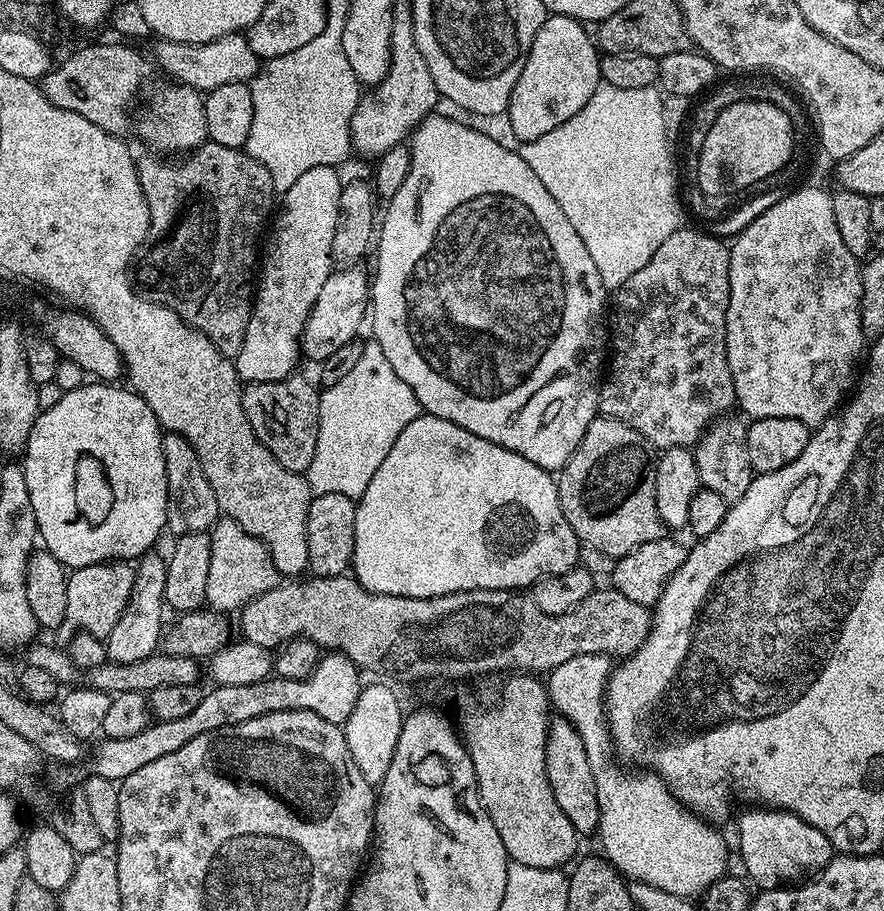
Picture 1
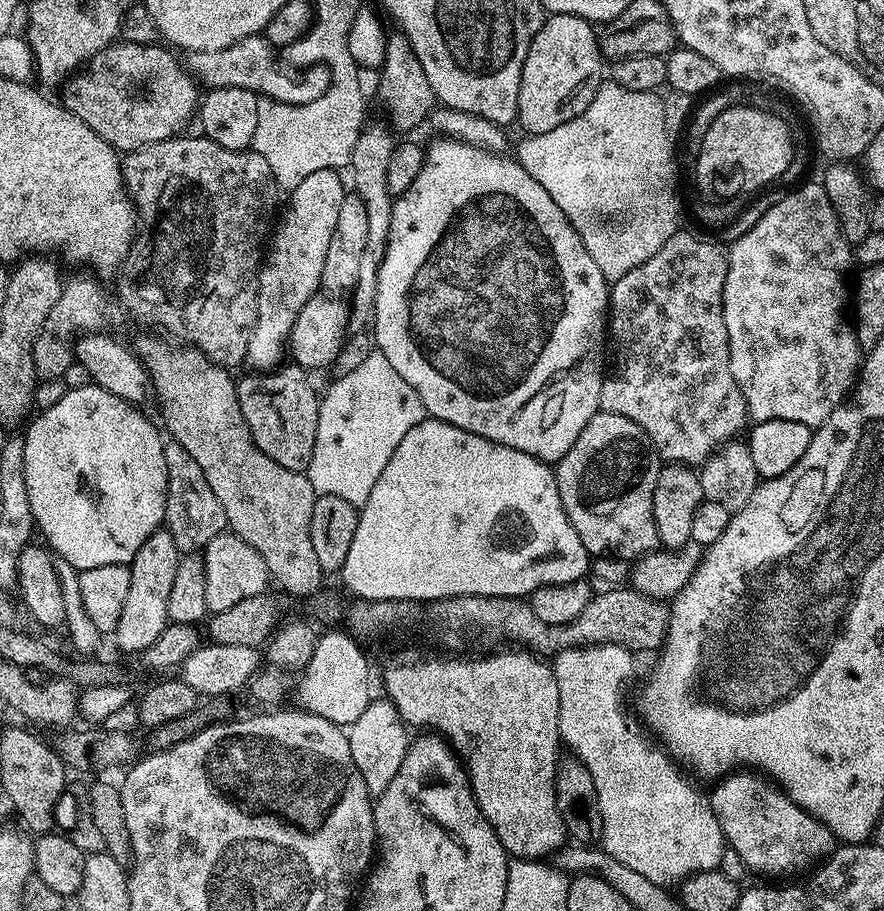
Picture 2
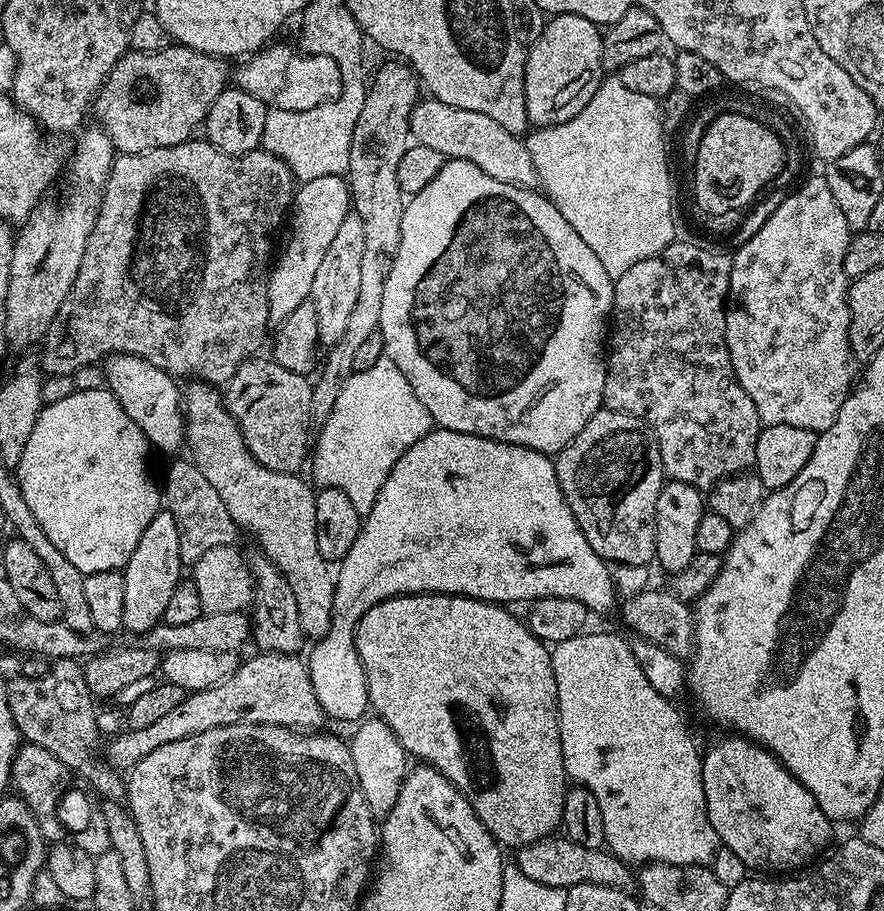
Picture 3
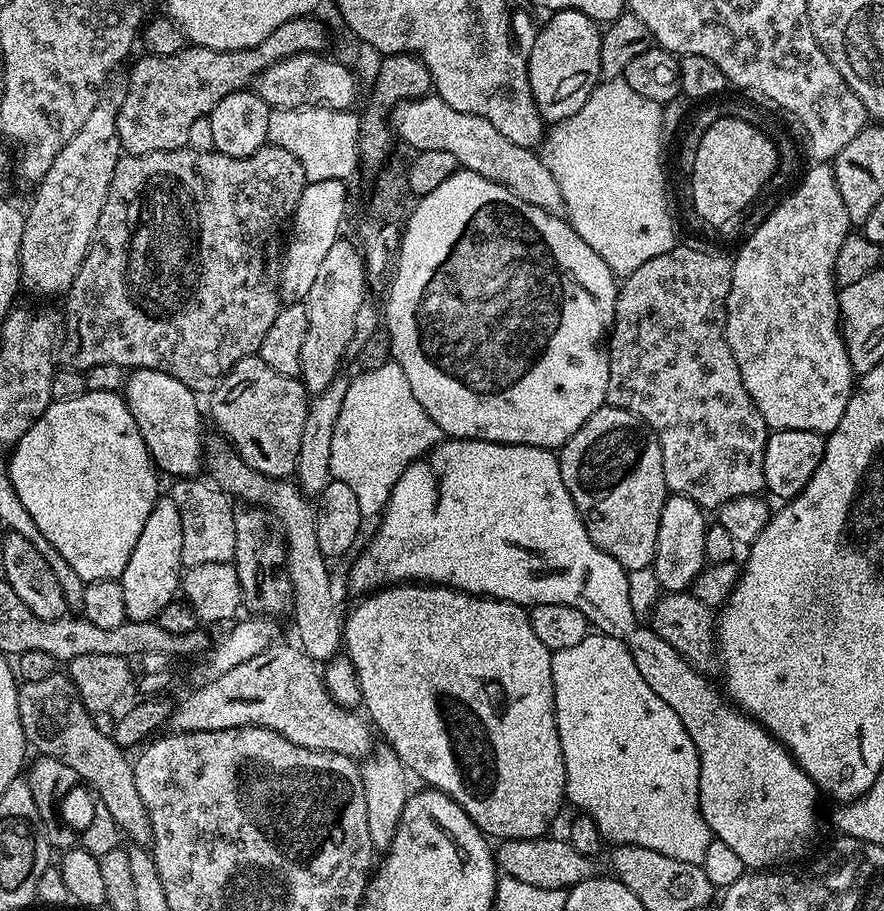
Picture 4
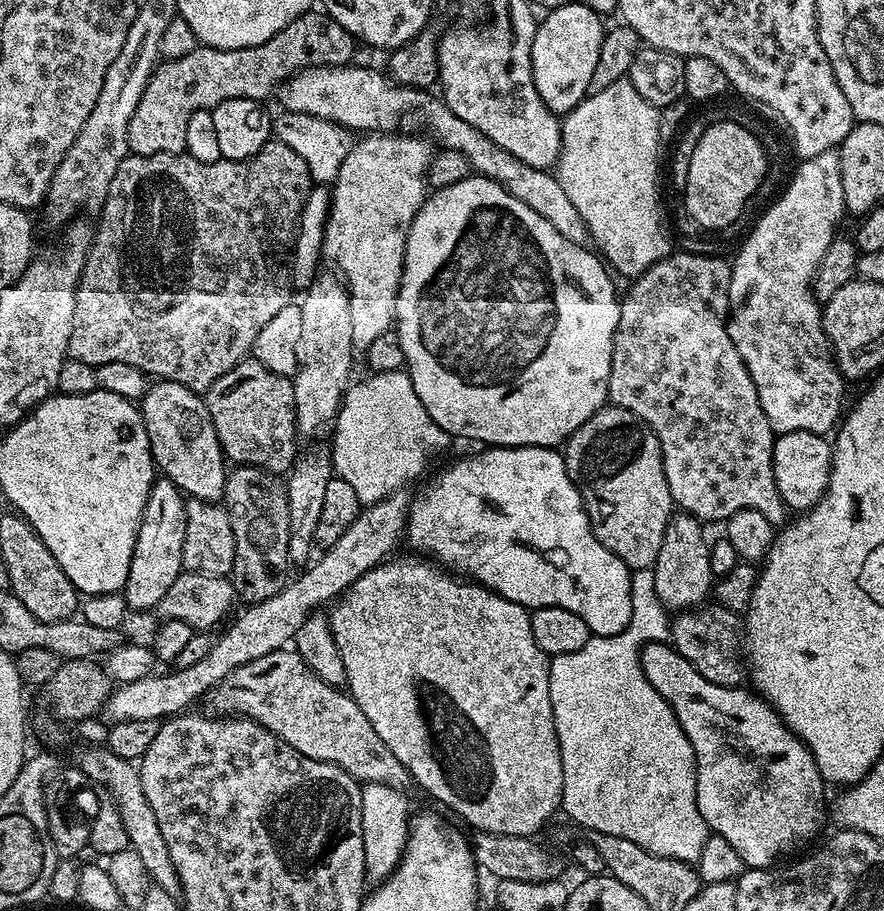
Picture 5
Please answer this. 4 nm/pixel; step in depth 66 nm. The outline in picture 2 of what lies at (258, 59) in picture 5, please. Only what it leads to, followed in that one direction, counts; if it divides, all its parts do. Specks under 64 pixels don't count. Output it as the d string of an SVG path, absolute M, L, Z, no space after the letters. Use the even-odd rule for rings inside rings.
M159 43L110 45L63 85L63 107L121 154L181 135L188 119L197 115L202 92L181 57L171 47L160 47Z

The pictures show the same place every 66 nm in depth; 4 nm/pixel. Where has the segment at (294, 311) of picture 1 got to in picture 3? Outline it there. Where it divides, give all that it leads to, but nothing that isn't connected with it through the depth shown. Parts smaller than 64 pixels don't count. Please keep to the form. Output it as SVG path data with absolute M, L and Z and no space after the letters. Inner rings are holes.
M343 175L322 178L313 178L310 181L301 183L295 189L290 209L290 224L292 229L288 232L288 241L284 244L284 253L279 253L278 259L273 263L268 273L268 319L272 322L284 320L302 302L309 299L314 286L314 274L318 271L318 265L322 257L326 255L330 241L334 239L336 232L342 226L342 222L350 215L352 195L348 193L348 182Z

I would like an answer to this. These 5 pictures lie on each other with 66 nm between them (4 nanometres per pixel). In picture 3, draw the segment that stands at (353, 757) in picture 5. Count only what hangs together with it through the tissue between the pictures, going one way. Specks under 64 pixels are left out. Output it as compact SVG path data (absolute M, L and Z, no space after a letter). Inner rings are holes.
M257 651L248 661L237 663L236 669L224 681L210 686L208 689L189 691L174 710L169 710L162 718L157 718L151 726L142 726L142 730L128 728L119 734L113 735L107 741L102 756L109 768L130 770L146 754L154 754L158 746L166 746L166 742L178 742L187 736L202 734L211 728L221 728L231 724L273 724L293 730L320 730L326 724L326 717L318 698L314 694L314 686L310 682L307 663L299 655L287 656L281 652Z

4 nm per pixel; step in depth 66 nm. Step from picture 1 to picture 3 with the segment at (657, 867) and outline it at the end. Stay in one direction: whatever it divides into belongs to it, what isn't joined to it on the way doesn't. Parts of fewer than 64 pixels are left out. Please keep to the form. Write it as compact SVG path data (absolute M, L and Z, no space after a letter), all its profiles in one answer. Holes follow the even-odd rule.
M604 632L581 634L574 638L566 638L566 642L555 645L551 649L554 678L558 686L558 702L560 703L560 741L562 742L562 758L564 771L569 781L579 787L590 790L594 798L598 798L598 810L602 810L602 826L604 827L604 843L607 851L613 852L619 860L632 866L641 866L649 861L664 864L698 864L707 865L712 860L718 847L718 839L714 826L707 816L706 794L703 793L702 752L696 749L680 712L673 701L660 696L650 682L646 680L642 666L635 661L634 654L627 639L620 636L607 636Z

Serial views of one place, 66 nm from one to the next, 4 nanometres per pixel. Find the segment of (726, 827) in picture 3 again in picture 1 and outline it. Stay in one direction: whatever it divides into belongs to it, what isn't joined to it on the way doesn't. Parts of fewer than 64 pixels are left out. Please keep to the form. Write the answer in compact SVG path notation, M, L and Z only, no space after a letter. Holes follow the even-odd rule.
M756 806L744 813L738 822L738 850L744 856L748 878L758 884L759 889L783 887L806 877L816 875L829 863L834 855L832 843L820 830L810 826L792 812Z

